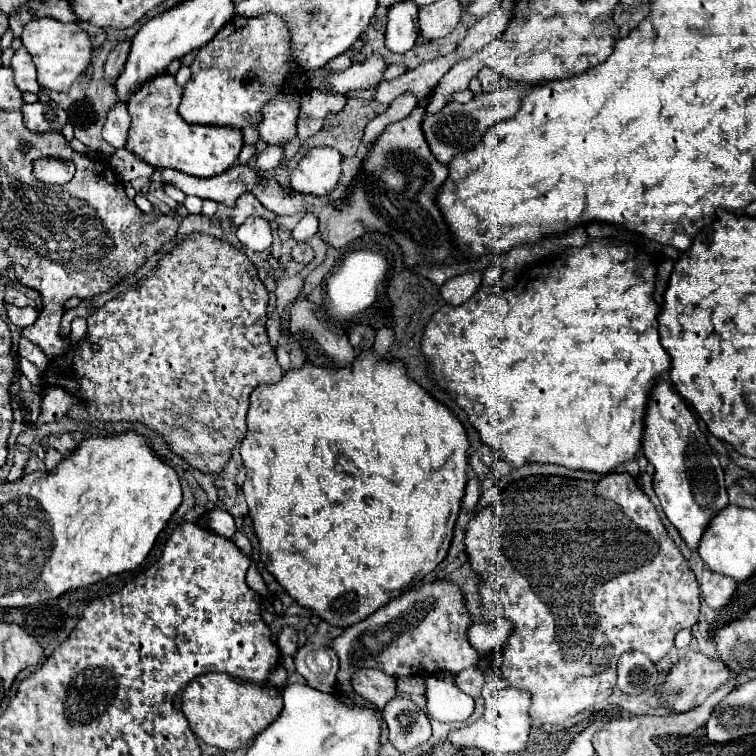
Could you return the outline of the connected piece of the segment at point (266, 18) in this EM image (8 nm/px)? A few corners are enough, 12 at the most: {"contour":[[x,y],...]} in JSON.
{"contour":[[273,12],[233,16],[199,50],[189,124],[259,124],[307,70]]}

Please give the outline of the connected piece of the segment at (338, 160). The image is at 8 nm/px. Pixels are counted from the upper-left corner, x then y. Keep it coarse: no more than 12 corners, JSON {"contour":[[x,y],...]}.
{"contour":[[311,148],[289,176],[299,194],[329,196],[343,156]]}

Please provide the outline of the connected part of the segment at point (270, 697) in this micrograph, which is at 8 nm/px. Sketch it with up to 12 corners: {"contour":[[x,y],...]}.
{"contour":[[201,674],[183,714],[203,742],[231,752],[283,710],[273,684]]}

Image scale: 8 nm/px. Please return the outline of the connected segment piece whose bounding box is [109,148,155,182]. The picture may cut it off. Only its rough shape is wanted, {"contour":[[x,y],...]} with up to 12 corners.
{"contour":[[125,148],[109,164],[123,182],[151,176],[155,168]]}

